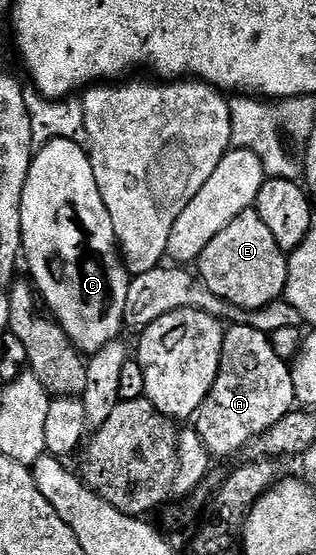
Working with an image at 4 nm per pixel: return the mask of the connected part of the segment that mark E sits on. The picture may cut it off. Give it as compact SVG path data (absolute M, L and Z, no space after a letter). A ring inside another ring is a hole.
M255 208L241 212L229 228L221 228L197 263L198 277L221 300L243 309L263 309L280 301L287 292L288 255L273 240L273 233ZM199 269L199 270L198 270Z

